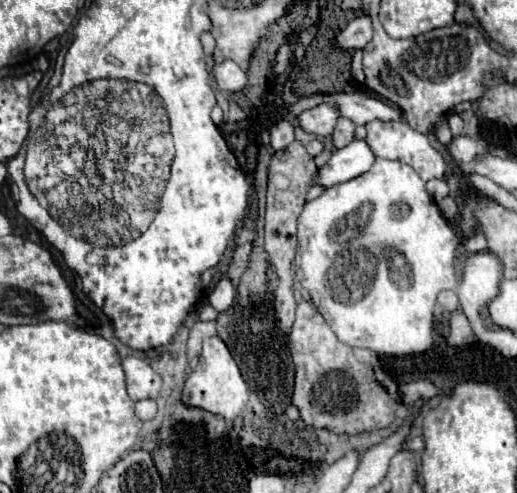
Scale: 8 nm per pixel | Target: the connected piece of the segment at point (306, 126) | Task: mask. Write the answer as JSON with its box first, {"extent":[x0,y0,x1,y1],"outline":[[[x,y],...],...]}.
{"extent":[299,104,339,136],"outline":[[[317,104],[315,108],[309,108],[299,114],[299,126],[305,132],[317,134],[317,136],[327,136],[335,130],[337,120],[339,120],[339,108],[335,104]]]}

